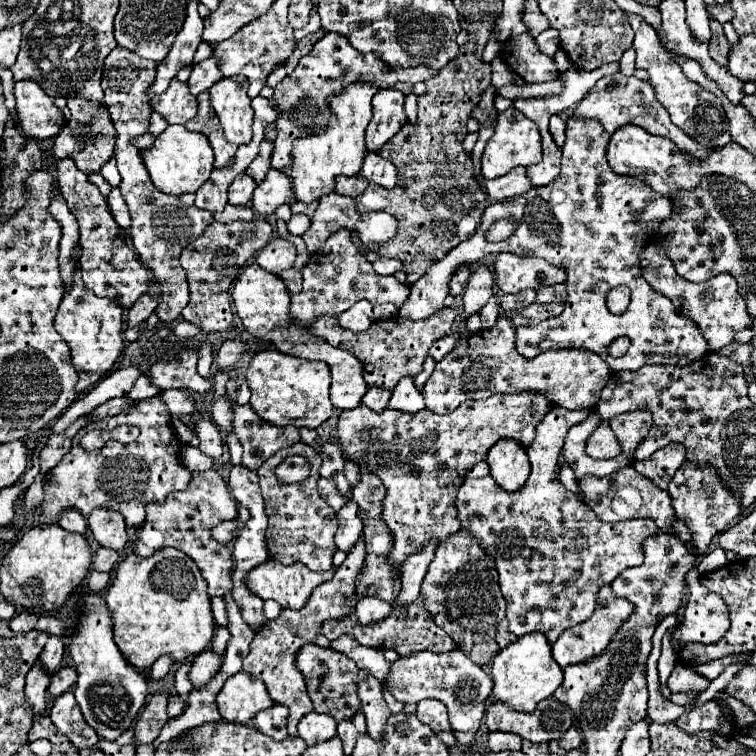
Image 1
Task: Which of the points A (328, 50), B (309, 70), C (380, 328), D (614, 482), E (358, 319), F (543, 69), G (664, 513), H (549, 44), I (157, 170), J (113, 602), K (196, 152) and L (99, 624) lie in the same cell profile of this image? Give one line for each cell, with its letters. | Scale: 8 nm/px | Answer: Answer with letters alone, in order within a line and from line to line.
A B
C
D G
E
F
H
I K
J
L

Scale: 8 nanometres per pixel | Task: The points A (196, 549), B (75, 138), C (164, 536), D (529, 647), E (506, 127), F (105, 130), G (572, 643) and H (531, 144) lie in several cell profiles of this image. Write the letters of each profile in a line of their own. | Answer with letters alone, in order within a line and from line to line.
A C
B F
D
E H
G

